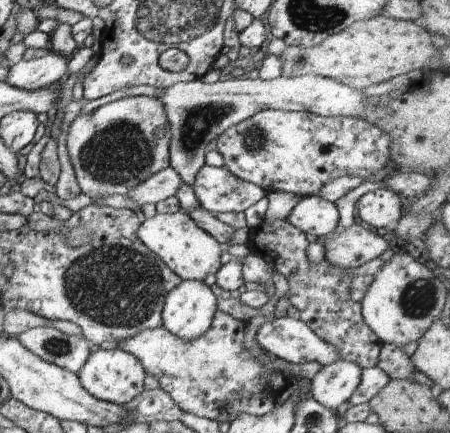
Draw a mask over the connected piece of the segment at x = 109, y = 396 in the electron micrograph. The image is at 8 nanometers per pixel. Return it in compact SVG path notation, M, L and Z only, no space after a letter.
M99 348L98 351L91 352L85 360L78 373L78 380L93 397L122 406L144 390L143 380L145 376L142 363L134 355L119 348L114 350Z

